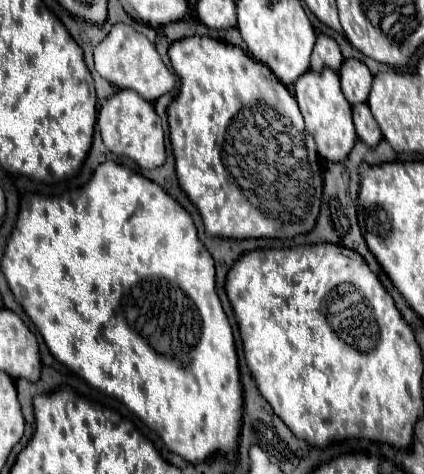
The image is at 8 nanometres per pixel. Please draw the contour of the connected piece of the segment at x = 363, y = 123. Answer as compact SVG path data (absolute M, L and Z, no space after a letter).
M358 104L352 108L352 116L354 116L354 126L358 132L358 138L366 144L366 146L376 146L382 140L382 132L368 108L368 104Z

